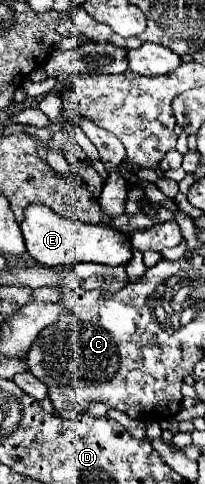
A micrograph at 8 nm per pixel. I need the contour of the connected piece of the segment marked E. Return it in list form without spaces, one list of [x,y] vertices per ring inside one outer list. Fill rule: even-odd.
[[[31,205],[25,211],[25,219],[21,223],[23,239],[27,253],[45,267],[71,267],[77,263],[103,263],[103,265],[127,265],[131,259],[129,239],[113,227],[107,225],[91,225],[83,221],[63,219],[55,215],[49,207]]]

